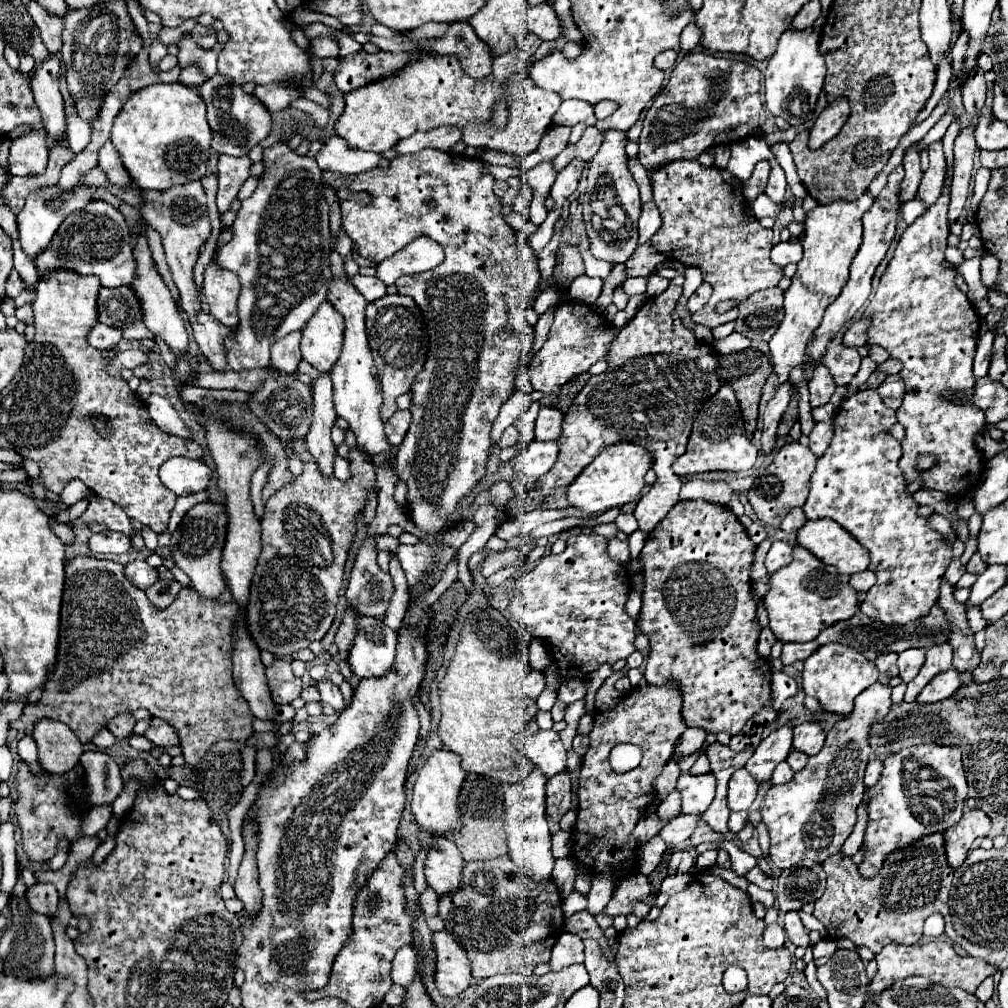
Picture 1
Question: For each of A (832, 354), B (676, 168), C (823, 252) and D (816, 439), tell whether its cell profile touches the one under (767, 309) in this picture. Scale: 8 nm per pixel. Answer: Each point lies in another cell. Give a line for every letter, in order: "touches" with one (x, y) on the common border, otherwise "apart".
A: apart
B: touches (756, 291)
C: touches (782, 317)
D: apart

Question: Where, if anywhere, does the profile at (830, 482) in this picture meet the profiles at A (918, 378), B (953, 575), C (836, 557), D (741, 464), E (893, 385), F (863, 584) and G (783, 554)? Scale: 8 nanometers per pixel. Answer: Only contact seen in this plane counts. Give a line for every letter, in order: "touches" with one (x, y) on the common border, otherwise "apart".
A: touches (900, 456)
B: touches (945, 569)
C: touches (848, 533)
D: apart
E: touches (884, 402)
F: touches (875, 579)
G: apart

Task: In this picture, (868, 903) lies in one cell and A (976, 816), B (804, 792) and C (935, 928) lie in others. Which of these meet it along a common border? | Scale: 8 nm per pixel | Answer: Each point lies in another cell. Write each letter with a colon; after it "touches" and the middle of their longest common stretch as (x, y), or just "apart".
A: touches (945, 853)
B: touches (829, 856)
C: touches (929, 916)

